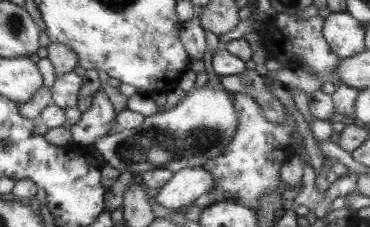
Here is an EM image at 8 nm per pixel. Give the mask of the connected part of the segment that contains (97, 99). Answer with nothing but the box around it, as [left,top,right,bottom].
[71,90,114,148]

